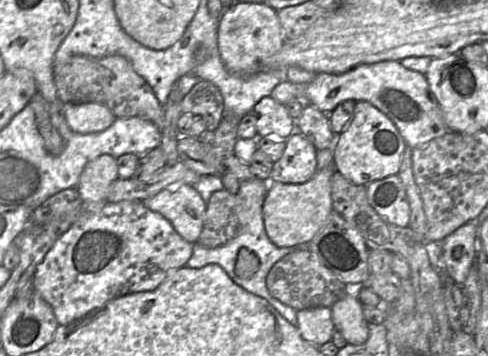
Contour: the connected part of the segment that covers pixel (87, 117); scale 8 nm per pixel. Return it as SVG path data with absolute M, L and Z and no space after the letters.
M65 103L64 118L74 133L89 134L101 132L110 127L116 119L111 110L101 103Z

